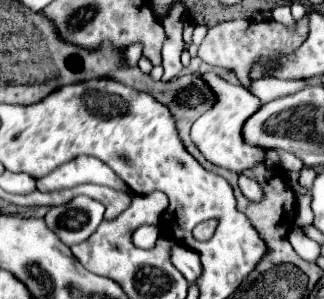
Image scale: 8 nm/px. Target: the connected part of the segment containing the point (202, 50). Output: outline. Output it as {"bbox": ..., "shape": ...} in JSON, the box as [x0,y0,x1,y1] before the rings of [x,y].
{"bbox":[197,16,308,88],"shape":[[[306,16],[298,22],[296,32],[290,32],[280,22],[222,22],[208,30],[208,34],[198,48],[197,56],[212,66],[222,66],[222,68],[234,70],[240,84],[248,88],[248,84],[254,82],[248,76],[248,72],[250,72],[252,64],[256,64],[256,60],[260,60],[260,56],[282,56],[288,52],[296,52],[296,46],[300,46],[306,40],[306,32],[308,32]]]}

